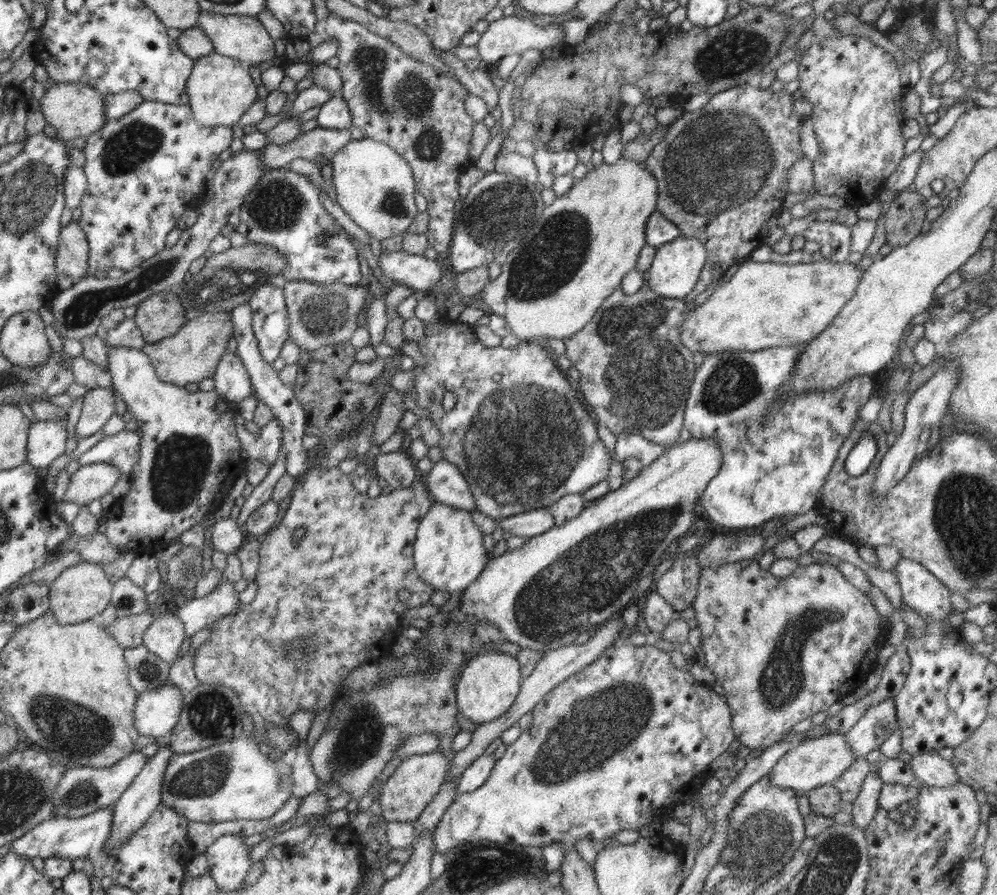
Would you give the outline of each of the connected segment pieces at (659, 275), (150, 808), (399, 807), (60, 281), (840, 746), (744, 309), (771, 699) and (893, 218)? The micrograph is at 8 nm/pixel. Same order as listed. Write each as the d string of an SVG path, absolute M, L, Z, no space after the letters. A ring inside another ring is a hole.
M678 236L656 249L655 257L648 269L648 284L654 292L663 297L683 299L694 290L706 259L707 250L702 242L697 238Z
M169 744L158 747L158 752L148 759L138 776L114 804L112 832L110 832L109 840L103 846L105 853L111 854L112 847L120 846L127 838L131 837L130 835L134 835L150 818L156 807L161 804L164 773L174 753L176 752L169 747Z
M440 750L403 759L379 792L383 818L387 822L414 822L426 805L441 792L448 772L449 760Z
M77 223L62 226L57 244L57 285L60 291L73 287L87 274L89 244L86 235Z
M826 733L806 738L803 742L794 742L768 776L772 785L781 789L794 789L797 793L804 794L824 785L832 785L854 761L855 754L850 750L847 738L843 734Z
M826 260L804 264L780 264L773 262L740 262L739 269L726 277L726 283L714 291L707 301L690 309L680 333L682 346L692 354L722 354L722 352L773 349L810 342L826 327L844 305L855 295L863 271L850 261Z
M822 558L810 566L800 567L799 572L786 579L776 578L769 571L760 569L758 560L752 559L701 569L697 596L693 600L691 608L694 610L698 628L702 633L704 664L716 676L715 682L722 685L724 692L726 692L726 701L730 707L735 736L741 744L750 749L772 746L790 732L795 724L805 718L810 719L817 712L828 710L834 702L842 701L845 696L859 688L865 682L866 675L878 666L876 657L886 640L886 634L880 628L879 615L866 593L862 593L858 588L849 584L834 566L830 566Z
M904 189L898 193L892 205L888 208L886 217L884 217L884 236L887 238L887 244L892 247L899 247L909 243L915 236L921 236L920 228L927 218L926 202L927 199L913 189Z

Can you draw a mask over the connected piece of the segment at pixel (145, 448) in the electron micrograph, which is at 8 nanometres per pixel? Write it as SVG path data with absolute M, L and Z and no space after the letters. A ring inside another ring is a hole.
M108 345L108 362L107 371L110 373L113 390L117 392L118 396L125 401L128 410L132 412L134 419L137 420L137 428L135 429L141 434L141 449L139 450L139 457L137 463L134 465L134 470L130 475L131 489L123 497L118 498L113 505L105 512L107 517L106 532L104 533L112 546L116 546L121 550L132 550L136 553L155 554L158 551L166 549L169 545L176 542L177 538L195 524L198 524L209 518L212 512L216 511L221 506L223 498L227 496L234 481L239 478L246 471L247 460L241 455L241 444L236 437L235 412L236 407L230 401L227 401L215 389L210 391L201 391L198 389L195 392L189 392L184 387L179 387L168 382L164 382L158 378L155 373L155 368L150 362L150 358L144 352L130 348L114 348Z

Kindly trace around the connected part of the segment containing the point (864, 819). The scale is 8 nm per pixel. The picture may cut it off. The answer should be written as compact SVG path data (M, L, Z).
M876 763L870 767L870 772L866 775L862 788L858 796L852 802L852 826L856 830L866 830L866 826L870 824L875 817L876 811L879 809L878 799L883 787L882 779L879 777Z

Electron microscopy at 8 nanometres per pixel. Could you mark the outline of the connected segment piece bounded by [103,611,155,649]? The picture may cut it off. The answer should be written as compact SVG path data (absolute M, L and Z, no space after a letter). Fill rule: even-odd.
M145 611L138 615L116 618L110 627L103 627L118 641L120 646L127 649L143 644L144 633L154 620L155 616Z

